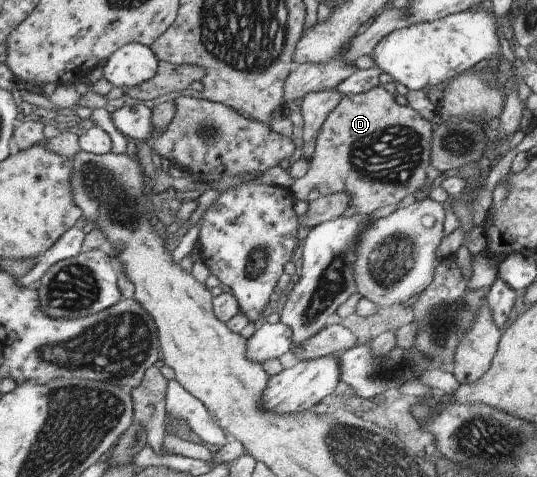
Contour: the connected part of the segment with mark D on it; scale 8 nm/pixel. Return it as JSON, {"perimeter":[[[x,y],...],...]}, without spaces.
{"perimeter":[[[380,84],[368,92],[359,95],[346,95],[340,104],[326,117],[318,131],[314,150],[309,161],[306,174],[293,182],[290,187],[293,198],[305,200],[309,192],[316,188],[321,195],[347,193],[349,206],[344,212],[346,216],[372,215],[374,212],[387,211],[414,195],[426,184],[431,166],[431,138],[434,124],[420,116],[408,105],[401,106]]]}

